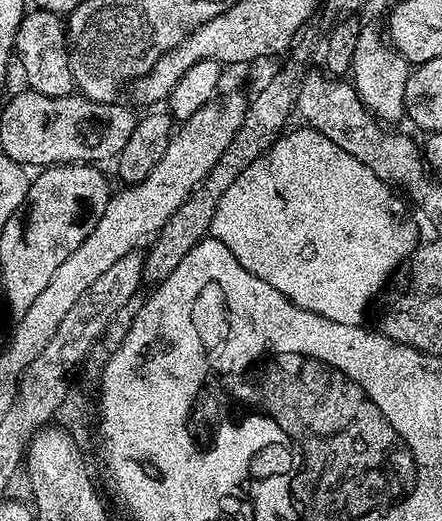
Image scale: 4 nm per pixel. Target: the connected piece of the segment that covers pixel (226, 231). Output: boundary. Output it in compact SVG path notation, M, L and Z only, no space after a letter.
M300 125L297 131L291 131L281 134L280 138L270 145L270 149L266 149L253 163L246 165L246 169L242 169L242 173L238 173L234 185L230 185L230 189L226 189L226 193L222 193L222 201L218 201L218 209L214 213L211 238L222 241L222 245L226 245L226 249L230 249L230 253L234 253L234 257L238 261L238 265L242 265L242 269L254 273L254 277L262 277L262 281L266 281L266 285L274 285L274 289L278 289L278 293L282 293L282 297L286 297L294 305L298 305L310 313L318 313L330 321L338 321L338 325L361 325L365 322L364 310L367 309L368 302L376 294L377 298L385 290L386 284L393 278L394 272L418 246L416 231L408 223L396 223L395 217L392 216L393 188L384 180L379 179L374 173L374 169L362 165L362 161L358 161L358 157L350 157L350 153L346 153L346 149L334 145L334 141L330 141L330 137L318 133L313 127Z

